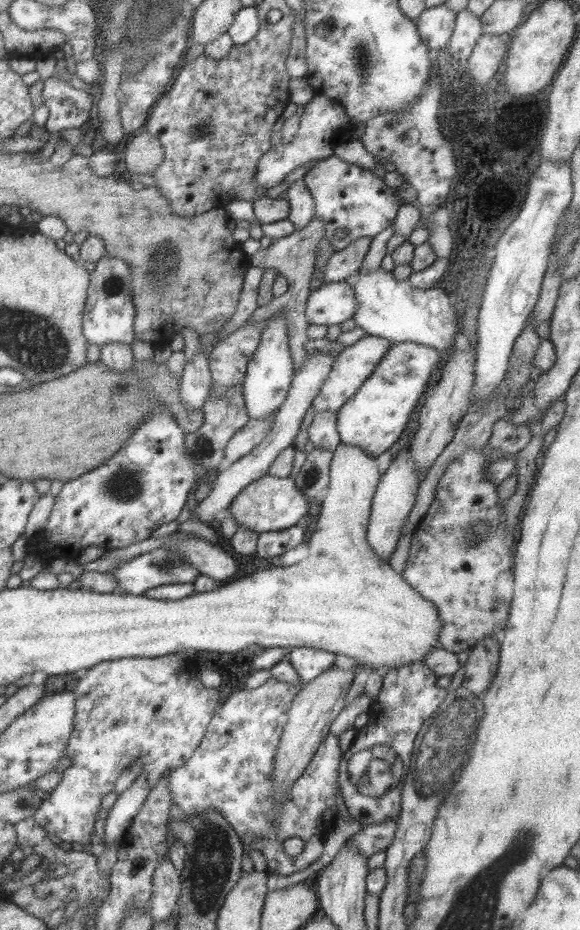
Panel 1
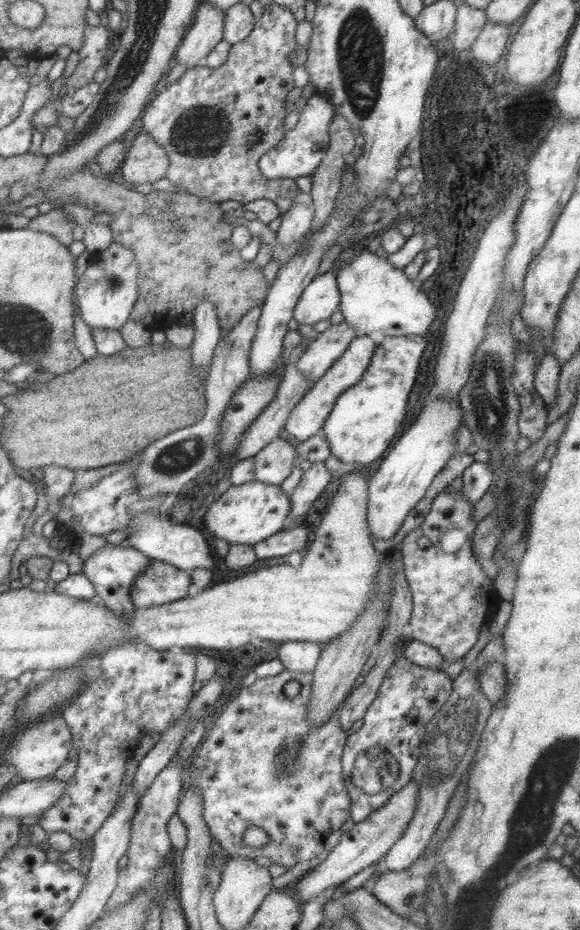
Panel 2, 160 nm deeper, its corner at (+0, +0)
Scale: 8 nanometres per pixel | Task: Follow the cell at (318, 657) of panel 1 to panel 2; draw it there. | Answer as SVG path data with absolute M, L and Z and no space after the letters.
M285 642L279 644L275 651L285 669L311 674L321 649L321 645L313 642Z

